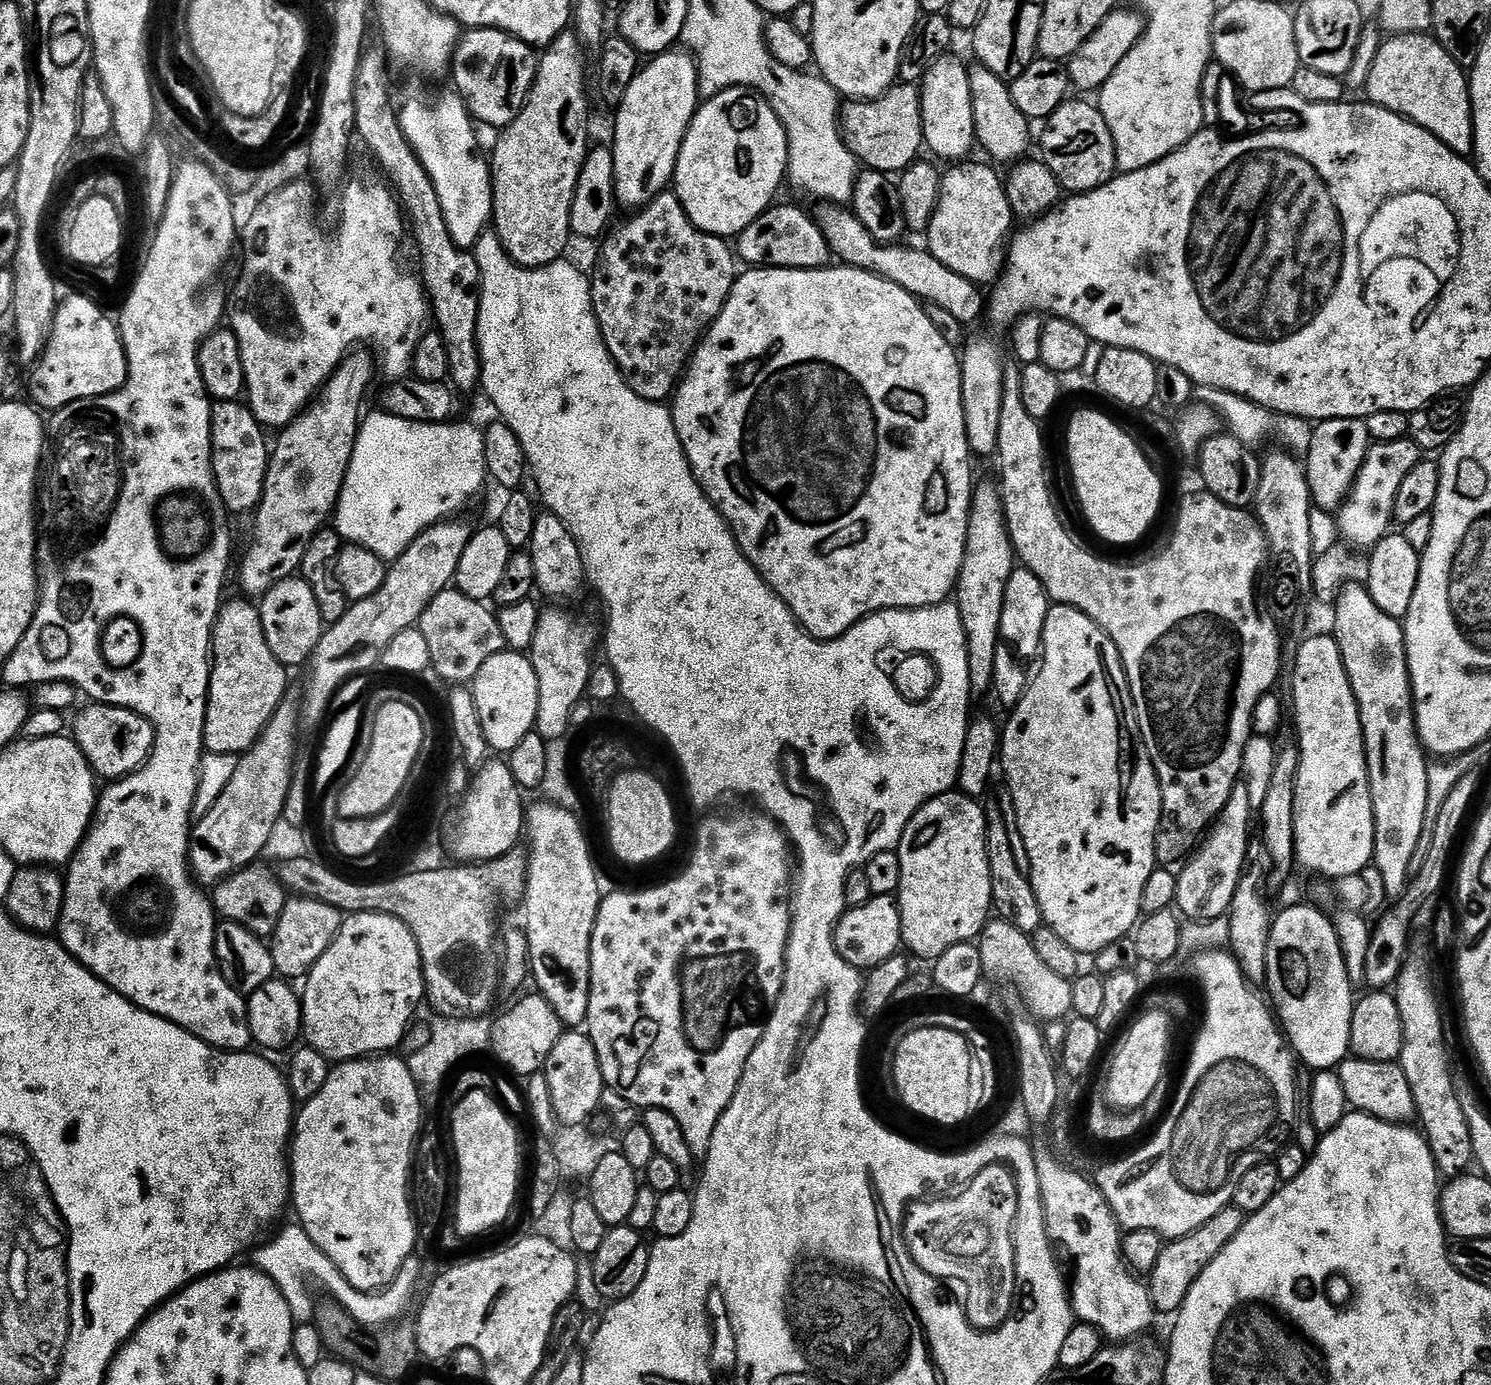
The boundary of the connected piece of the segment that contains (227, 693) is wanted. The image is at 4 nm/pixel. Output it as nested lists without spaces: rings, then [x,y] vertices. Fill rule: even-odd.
[[[247,599],[230,600],[221,603],[220,613],[212,631],[212,677],[208,687],[208,713],[204,723],[205,749],[209,753],[221,752],[223,756],[243,754],[256,745],[256,739],[264,733],[270,718],[286,699],[287,692],[284,691],[288,688],[285,665],[281,664],[278,658],[274,658],[266,642],[259,607]]]

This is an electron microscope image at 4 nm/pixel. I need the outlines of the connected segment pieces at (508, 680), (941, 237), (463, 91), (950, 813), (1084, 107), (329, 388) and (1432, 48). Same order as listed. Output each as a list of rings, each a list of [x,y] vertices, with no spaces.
[[[505,650],[486,658],[486,662],[479,665],[471,677],[470,691],[474,698],[474,706],[478,710],[482,740],[485,740],[496,751],[493,753],[512,752],[514,746],[518,746],[518,742],[522,742],[522,738],[526,738],[526,734],[534,731],[538,714],[538,678],[534,674],[532,661],[527,655],[521,654],[519,651]]]
[[[957,163],[941,175],[940,197],[926,233],[926,248],[938,262],[950,266],[954,274],[984,286],[987,280],[995,281],[1002,271],[1002,256],[996,251],[1005,247],[1014,217],[1005,181],[995,172],[997,169],[991,163],[972,163]]]
[[[473,28],[461,35],[456,51],[452,53],[450,77],[469,113],[479,123],[481,120],[495,130],[503,130],[513,124],[516,115],[524,109],[536,77],[537,63],[533,45],[523,44],[518,37],[497,28]]]
[[[959,790],[927,800],[910,818],[898,851],[902,862],[898,903],[903,947],[927,962],[935,962],[950,946],[975,941],[993,911],[987,818],[981,801]]]
[[[1069,98],[1043,121],[1044,133],[1040,136],[1042,162],[1058,178],[1061,189],[1068,194],[1083,194],[1100,188],[1117,175],[1116,151],[1110,126],[1102,118],[1095,103]]]
[[[353,351],[342,361],[336,373],[324,385],[315,403],[301,412],[279,433],[280,441],[271,449],[264,493],[254,512],[256,541],[253,542],[252,549],[245,554],[244,565],[240,568],[240,584],[249,592],[247,593],[249,597],[263,597],[264,593],[269,592],[275,584],[289,579],[299,569],[312,539],[333,519],[336,503],[354,454],[354,442],[360,433],[362,423],[360,403],[364,400],[364,388],[371,386],[372,372],[374,376],[373,357],[371,360],[364,352],[367,351]]]
[[[1415,32],[1385,39],[1370,68],[1367,92],[1371,103],[1422,126],[1459,156],[1467,157],[1473,151],[1469,77],[1431,35]]]

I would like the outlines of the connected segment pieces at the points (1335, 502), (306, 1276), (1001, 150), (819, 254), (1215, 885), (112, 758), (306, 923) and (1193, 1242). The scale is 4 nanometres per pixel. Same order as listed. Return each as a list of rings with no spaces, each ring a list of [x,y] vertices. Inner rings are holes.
[[[1338,418],[1322,420],[1313,427],[1313,440],[1306,453],[1308,485],[1312,491],[1312,502],[1317,509],[1335,513],[1348,499],[1364,459],[1368,457],[1370,437],[1364,420]]]
[[[299,1224],[286,1227],[271,1244],[256,1254],[255,1265],[278,1285],[290,1306],[295,1323],[311,1323],[316,1312],[320,1292],[330,1292],[355,1318],[366,1326],[380,1326],[400,1317],[412,1302],[416,1286],[420,1284],[423,1261],[419,1255],[408,1256],[402,1270],[392,1283],[379,1294],[360,1293],[346,1282],[344,1276]]]
[[[979,62],[969,67],[968,77],[970,78],[970,102],[974,110],[974,130],[979,147],[981,149],[984,147],[993,156],[991,159],[997,165],[1012,166],[1023,161],[1029,155],[1028,128],[1030,128],[1030,122],[1022,114],[1022,110],[1014,106],[1009,81],[998,78],[998,74],[990,74],[990,70],[986,70],[986,66]]]
[[[779,206],[769,208],[740,233],[734,244],[734,252],[743,263],[745,260],[748,266],[827,268],[830,264],[827,238],[816,225],[815,219],[809,213],[807,216],[800,208],[779,208]]]
[[[1238,782],[1226,806],[1211,825],[1210,831],[1199,841],[1198,847],[1187,863],[1179,869],[1176,877],[1175,907],[1181,917],[1192,922],[1213,920],[1225,915],[1231,909],[1234,890],[1244,875],[1246,867],[1244,859],[1249,859],[1250,856],[1248,823],[1251,820],[1252,792],[1244,782]]]
[[[95,702],[87,706],[89,708],[77,714],[73,724],[71,721],[70,732],[97,777],[104,779],[105,776],[108,782],[121,780],[123,776],[144,767],[156,744],[156,731],[152,723],[129,708]]]
[[[292,898],[282,910],[282,918],[278,918],[276,931],[270,937],[270,947],[277,973],[285,981],[303,981],[312,968],[326,954],[326,950],[334,942],[342,923],[342,912],[333,905],[316,899]]]
[[[1229,1206],[1218,1210],[1218,1214],[1210,1218],[1210,1222],[1198,1226],[1198,1230],[1194,1230],[1192,1235],[1165,1243],[1161,1247],[1158,1262],[1152,1267],[1147,1281],[1148,1290],[1152,1294],[1152,1305],[1156,1307],[1157,1313],[1179,1313],[1186,1294],[1190,1294],[1190,1286],[1194,1286],[1202,1270],[1206,1270],[1206,1266],[1210,1266],[1210,1262],[1218,1258],[1220,1251],[1236,1237],[1238,1230],[1242,1230],[1245,1219],[1246,1214],[1241,1208]]]

